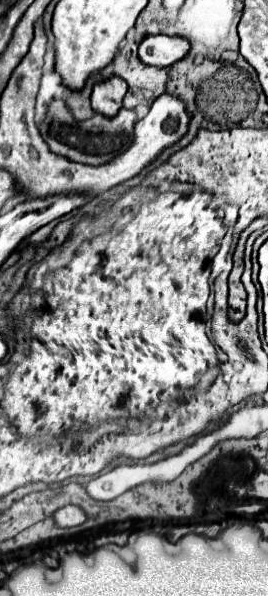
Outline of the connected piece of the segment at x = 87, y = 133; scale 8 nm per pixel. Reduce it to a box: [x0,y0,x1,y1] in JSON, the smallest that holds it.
[39,94,137,166]

